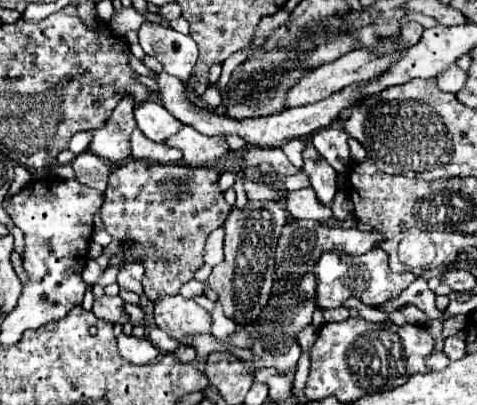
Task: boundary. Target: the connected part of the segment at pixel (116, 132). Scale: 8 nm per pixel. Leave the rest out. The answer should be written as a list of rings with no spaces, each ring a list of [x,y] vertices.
[[[126,95],[112,111],[112,117],[106,127],[92,131],[90,151],[110,163],[120,163],[130,157],[130,133],[134,129],[134,99]]]

